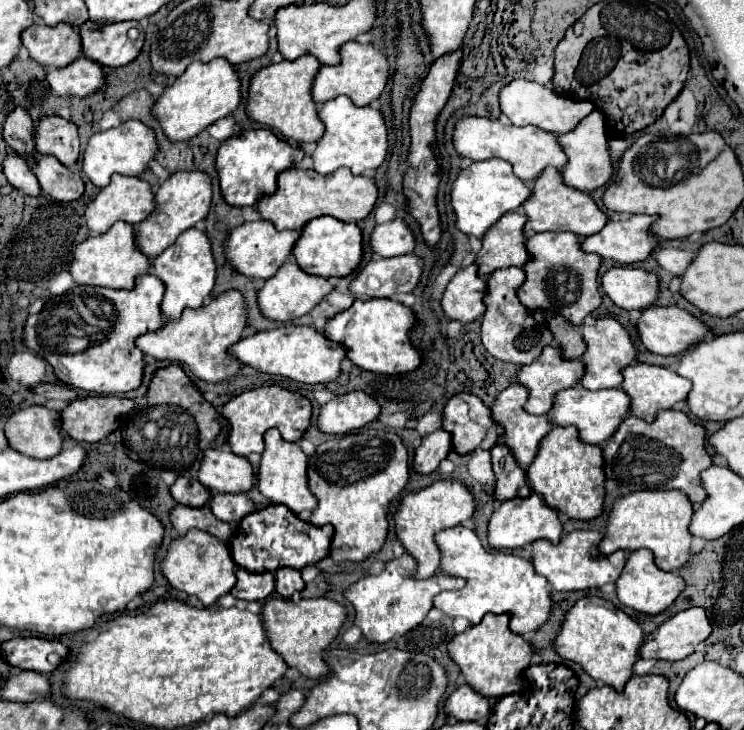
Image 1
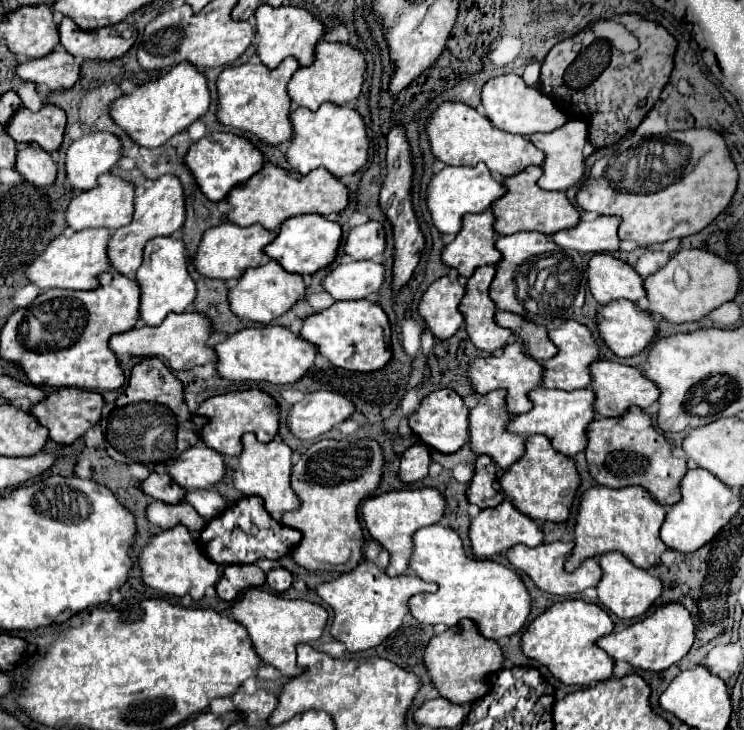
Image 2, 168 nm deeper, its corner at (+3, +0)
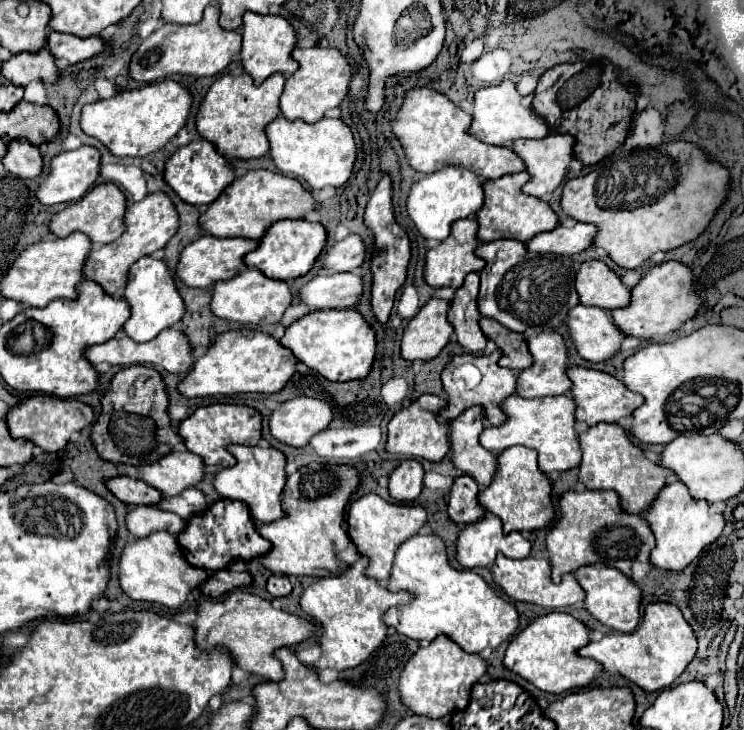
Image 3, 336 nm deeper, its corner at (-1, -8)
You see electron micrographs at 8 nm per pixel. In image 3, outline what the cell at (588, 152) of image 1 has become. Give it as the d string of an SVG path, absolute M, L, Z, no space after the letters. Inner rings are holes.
M549 134L541 140L511 142L511 148L523 158L531 174L523 192L537 198L551 194L565 180L569 162L573 160L573 144L575 140L569 134Z

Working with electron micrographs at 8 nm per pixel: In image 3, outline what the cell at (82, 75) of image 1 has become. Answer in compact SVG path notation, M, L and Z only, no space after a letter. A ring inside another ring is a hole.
M45 48L37 54L15 54L11 60L3 62L3 76L17 86L27 86L31 80L45 84L55 84L61 78L61 72L55 64L55 56Z

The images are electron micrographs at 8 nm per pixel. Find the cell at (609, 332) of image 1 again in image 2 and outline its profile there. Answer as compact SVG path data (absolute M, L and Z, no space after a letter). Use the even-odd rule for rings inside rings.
M565 320L561 326L549 328L547 338L557 346L557 354L553 358L541 362L541 368L543 368L541 386L559 388L559 390L587 388L589 386L589 364L599 358L597 340L593 338L593 334L583 324L579 324L575 320ZM573 384L579 384L579 386L573 386Z

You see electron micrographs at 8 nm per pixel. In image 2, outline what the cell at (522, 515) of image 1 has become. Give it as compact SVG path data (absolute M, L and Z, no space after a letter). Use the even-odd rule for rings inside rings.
M503 500L495 508L485 508L481 510L469 524L469 542L471 542L471 552L477 558L489 558L493 554L507 552L515 544L525 544L525 546L539 546L543 542L543 532L541 528L529 520L525 514L517 512L515 506L511 506L509 500Z

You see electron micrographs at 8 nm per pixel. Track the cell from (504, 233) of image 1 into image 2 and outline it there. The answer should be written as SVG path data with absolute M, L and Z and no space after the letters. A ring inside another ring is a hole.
M493 212L463 216L461 230L455 240L441 252L441 262L455 268L461 278L469 278L473 268L485 264L497 264L501 254L493 248L497 232L493 230Z

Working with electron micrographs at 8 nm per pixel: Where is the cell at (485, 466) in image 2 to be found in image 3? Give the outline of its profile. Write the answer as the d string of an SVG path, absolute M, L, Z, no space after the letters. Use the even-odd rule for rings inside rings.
M471 476L455 480L449 496L449 516L457 524L477 522L485 516L485 508L479 504L479 486Z

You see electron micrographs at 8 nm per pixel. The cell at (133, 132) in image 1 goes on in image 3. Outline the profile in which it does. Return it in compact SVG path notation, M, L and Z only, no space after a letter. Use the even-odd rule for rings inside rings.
M81 146L63 152L51 160L49 176L37 188L37 198L43 204L61 204L81 200L97 182L101 154L93 146Z

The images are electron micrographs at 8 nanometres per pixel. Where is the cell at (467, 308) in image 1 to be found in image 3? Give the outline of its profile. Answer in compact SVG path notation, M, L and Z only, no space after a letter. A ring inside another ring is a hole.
M431 298L419 314L409 320L401 340L401 356L405 360L431 360L447 346L453 334L447 318L449 304L451 300Z

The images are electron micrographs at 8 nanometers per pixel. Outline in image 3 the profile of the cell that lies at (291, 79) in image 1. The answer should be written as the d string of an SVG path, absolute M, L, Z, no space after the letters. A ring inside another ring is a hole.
M225 74L219 76L203 98L197 112L197 130L203 138L217 144L217 150L231 158L261 158L269 152L269 140L265 128L279 114L279 98L285 86L285 76L273 74L261 86L253 82L249 74Z

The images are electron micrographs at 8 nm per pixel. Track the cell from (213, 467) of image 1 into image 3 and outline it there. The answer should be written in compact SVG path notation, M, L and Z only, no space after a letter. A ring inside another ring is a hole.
M173 450L153 464L143 466L141 480L163 492L163 496L177 496L185 488L197 486L205 478L203 460L189 450Z

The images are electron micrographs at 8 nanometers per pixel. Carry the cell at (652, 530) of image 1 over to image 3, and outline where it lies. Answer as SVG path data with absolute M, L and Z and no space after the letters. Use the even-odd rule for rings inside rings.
M583 490L565 492L559 510L557 524L547 534L547 552L551 560L551 578L561 582L563 574L575 572L581 566L595 562L613 566L625 576L631 574L631 564L635 560L649 562L649 552L653 550L653 532L645 524L643 516L635 516L621 508L617 492L611 490Z

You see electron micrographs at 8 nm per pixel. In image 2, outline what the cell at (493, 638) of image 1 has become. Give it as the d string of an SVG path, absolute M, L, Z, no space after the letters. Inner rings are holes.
M461 620L461 624L433 636L425 648L423 666L431 678L431 684L441 698L453 704L473 704L473 700L489 692L487 676L497 672L503 664L503 654L499 644L485 640L471 620Z

